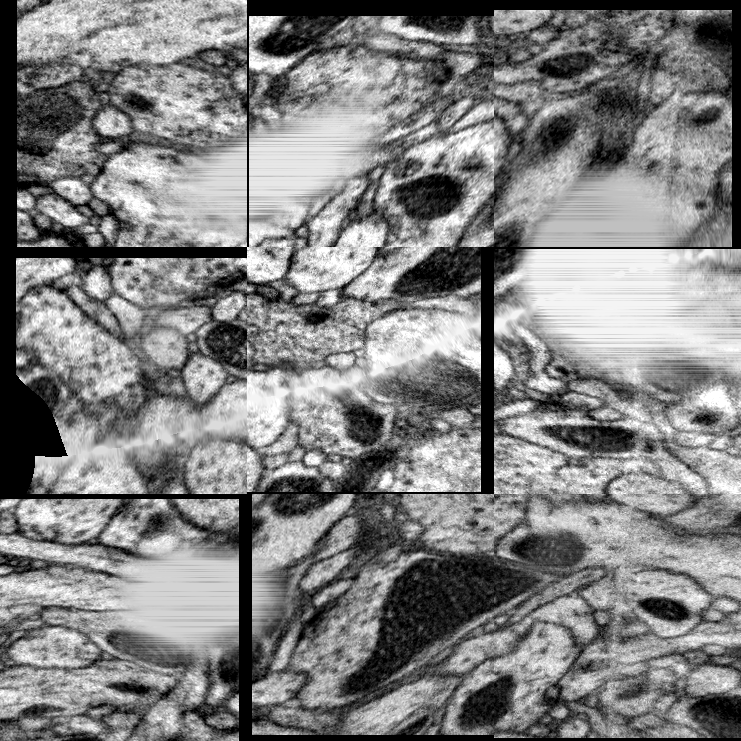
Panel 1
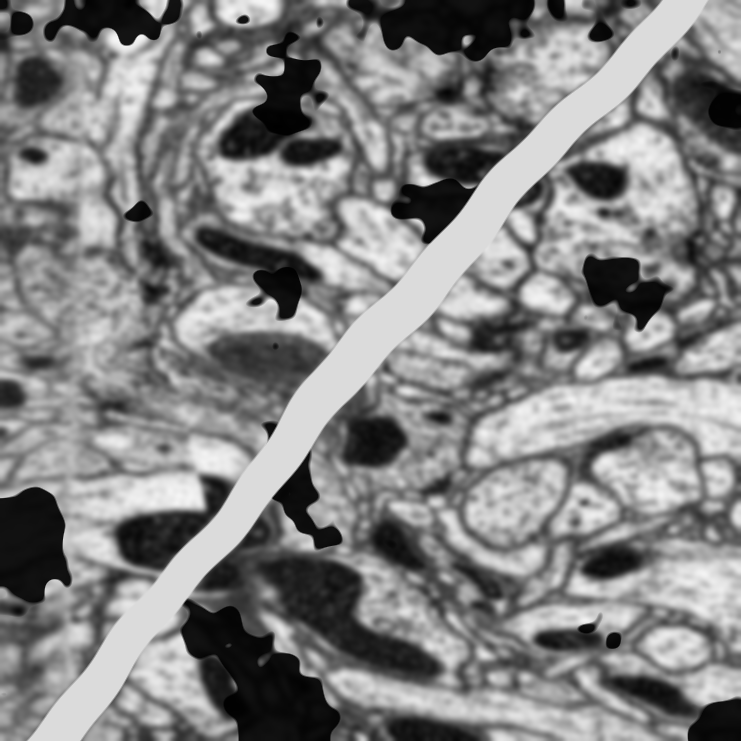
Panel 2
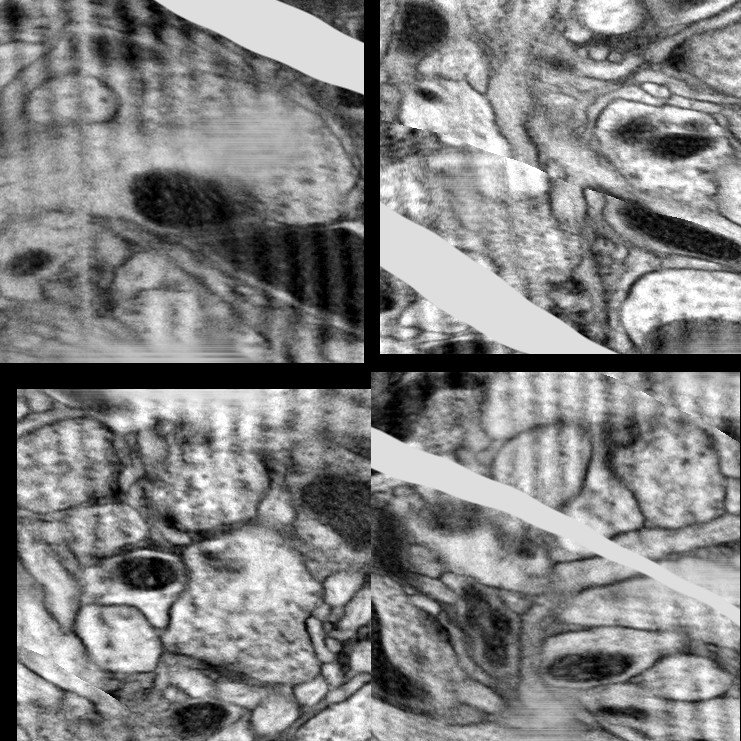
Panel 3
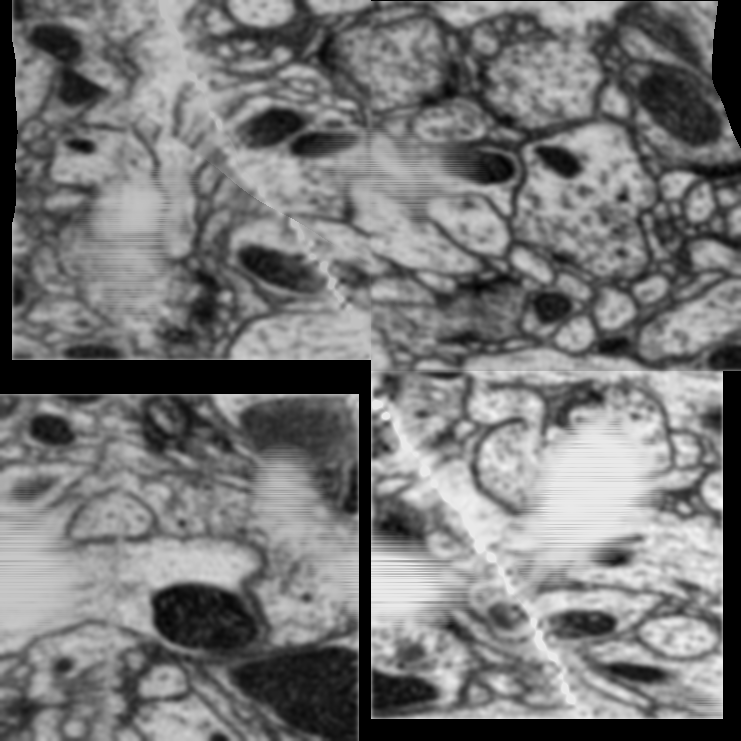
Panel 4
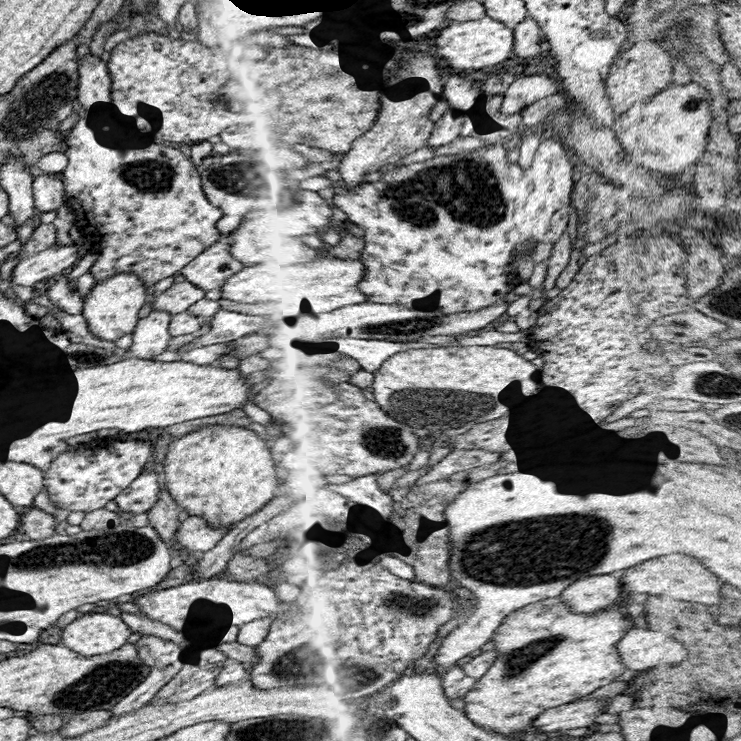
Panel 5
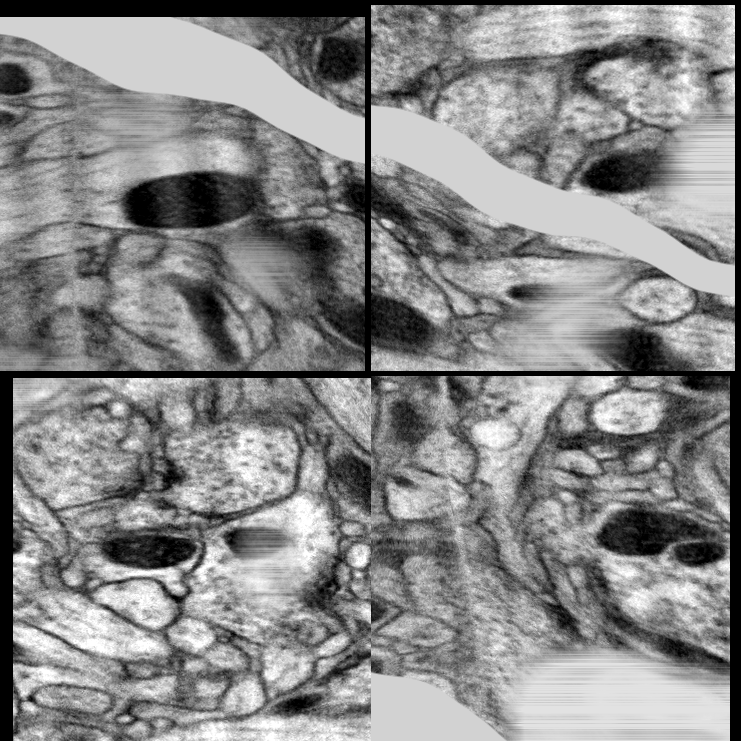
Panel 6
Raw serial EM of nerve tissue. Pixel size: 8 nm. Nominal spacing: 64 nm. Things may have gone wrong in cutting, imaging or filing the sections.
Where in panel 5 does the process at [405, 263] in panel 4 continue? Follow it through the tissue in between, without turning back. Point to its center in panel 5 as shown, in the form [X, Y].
[310, 289]

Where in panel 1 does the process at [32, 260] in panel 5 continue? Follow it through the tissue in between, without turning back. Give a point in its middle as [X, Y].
[25, 270]

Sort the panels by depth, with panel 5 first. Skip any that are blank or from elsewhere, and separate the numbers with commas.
5, 6, 2, 4, 3, 1

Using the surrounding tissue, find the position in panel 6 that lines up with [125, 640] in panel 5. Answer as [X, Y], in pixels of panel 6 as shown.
[624, 306]

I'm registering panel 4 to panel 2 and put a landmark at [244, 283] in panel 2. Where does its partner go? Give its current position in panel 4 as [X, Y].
[307, 311]

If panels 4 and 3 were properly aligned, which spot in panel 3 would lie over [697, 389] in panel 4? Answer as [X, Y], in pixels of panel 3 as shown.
[713, 415]

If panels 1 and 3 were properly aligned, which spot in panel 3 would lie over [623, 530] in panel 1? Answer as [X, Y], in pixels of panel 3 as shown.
[89, 158]

